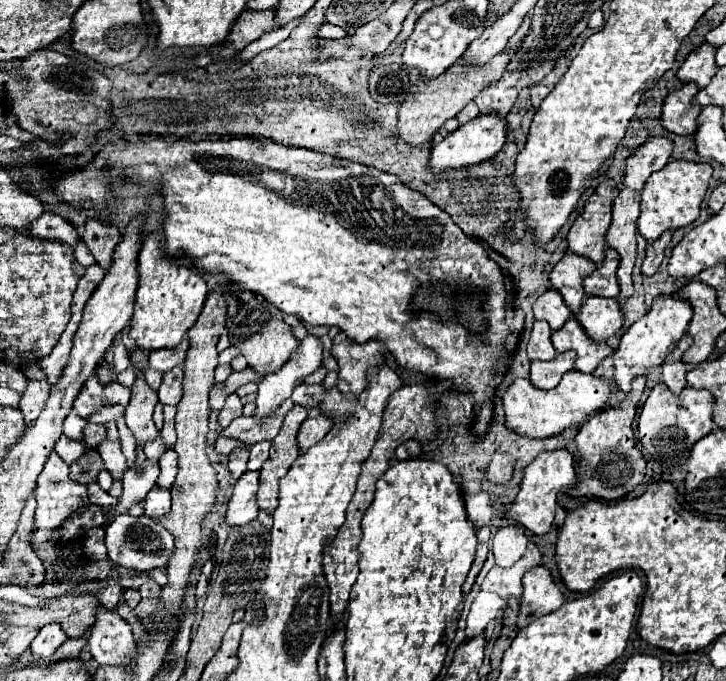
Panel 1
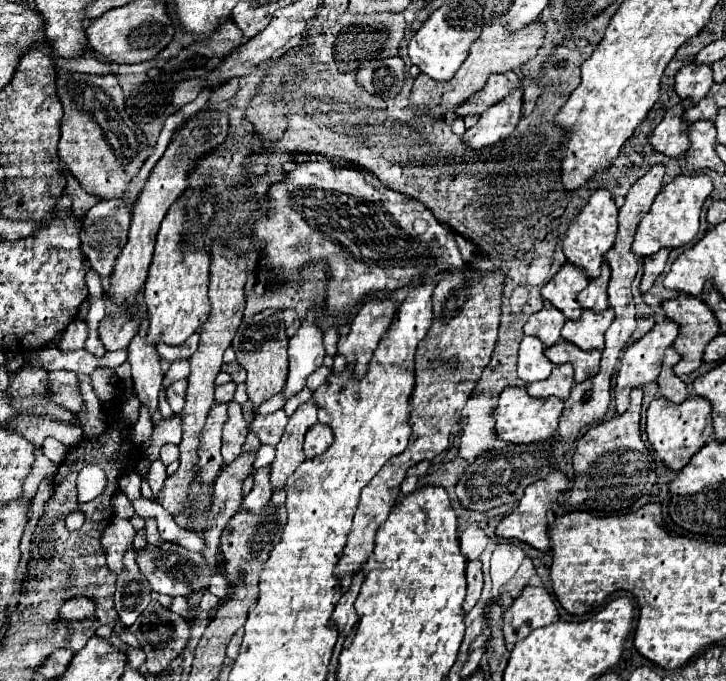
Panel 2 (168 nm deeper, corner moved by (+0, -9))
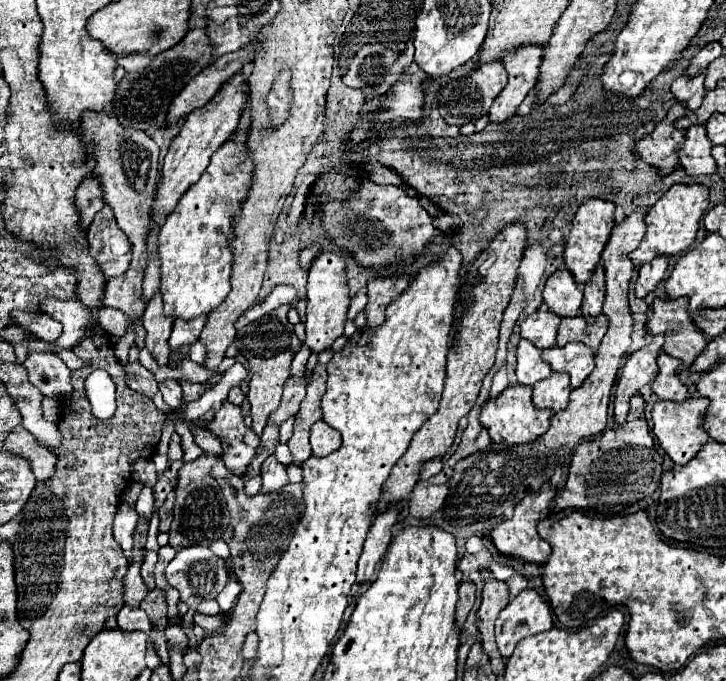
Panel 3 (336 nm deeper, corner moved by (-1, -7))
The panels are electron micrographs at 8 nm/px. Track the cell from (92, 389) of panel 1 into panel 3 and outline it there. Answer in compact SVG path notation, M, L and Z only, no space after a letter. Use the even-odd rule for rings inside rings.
M29 351L23 367L29 371L29 381L45 395L53 399L63 399L63 395L71 395L71 379L69 369L49 351Z

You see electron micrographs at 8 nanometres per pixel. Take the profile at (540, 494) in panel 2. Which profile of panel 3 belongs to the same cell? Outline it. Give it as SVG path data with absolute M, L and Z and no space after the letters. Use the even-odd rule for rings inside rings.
M549 483L541 485L539 491L527 495L519 505L515 505L515 511L513 511L513 517L511 521L503 521L499 523L493 531L491 531L491 541L493 545L497 547L497 551L505 557L513 557L513 559L521 559L525 563L537 563L537 565L543 565L547 561L547 557L551 555L551 547L547 541L543 541L537 533L537 523L539 523L539 517L541 517L541 511L551 503L551 499L557 495L557 491L553 491L549 487Z

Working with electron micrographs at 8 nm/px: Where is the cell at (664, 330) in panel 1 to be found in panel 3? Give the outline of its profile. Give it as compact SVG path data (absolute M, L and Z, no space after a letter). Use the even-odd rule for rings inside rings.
M653 337L643 349L635 351L623 365L615 389L615 421L625 423L629 413L629 399L657 377L657 355L663 347L663 337Z

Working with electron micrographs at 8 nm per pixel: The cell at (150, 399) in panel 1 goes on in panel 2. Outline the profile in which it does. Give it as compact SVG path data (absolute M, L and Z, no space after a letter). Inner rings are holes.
M146 319L140 323L138 333L128 345L128 363L132 367L132 381L136 389L136 397L148 413L158 411L158 397L162 389L162 369L158 355L154 353L156 345L146 345Z

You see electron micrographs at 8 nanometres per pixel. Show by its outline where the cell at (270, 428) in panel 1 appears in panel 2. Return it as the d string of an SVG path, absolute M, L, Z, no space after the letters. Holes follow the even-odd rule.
M278 409L276 413L270 413L266 417L254 417L254 421L250 423L250 431L256 433L256 437L260 439L262 445L276 445L284 433L284 427L288 423L288 415L284 413L284 409Z

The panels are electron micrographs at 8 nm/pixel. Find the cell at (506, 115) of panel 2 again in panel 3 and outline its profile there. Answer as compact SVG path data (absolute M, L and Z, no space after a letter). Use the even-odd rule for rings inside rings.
M531 43L521 45L515 51L501 57L509 81L491 105L489 117L493 123L507 121L507 117L515 115L515 109L523 103L523 99L533 89L539 77L541 57L543 57L543 45L531 45Z

